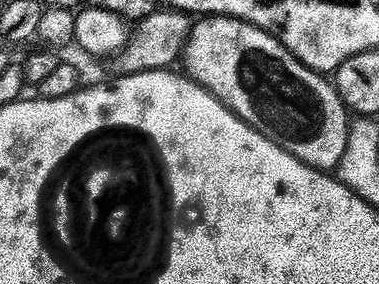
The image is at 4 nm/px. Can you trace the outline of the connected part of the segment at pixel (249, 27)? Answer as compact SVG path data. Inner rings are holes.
M205 16L201 22L189 31L189 40L185 43L183 63L188 77L197 85L216 96L228 110L243 119L253 130L258 130L264 138L269 138L278 146L285 147L301 162L309 166L320 165L320 160L329 160L339 154L339 146L333 142L317 142L325 126L333 122L343 111L341 95L332 81L325 79L318 71L304 66L278 38L268 34L249 22L224 16Z

